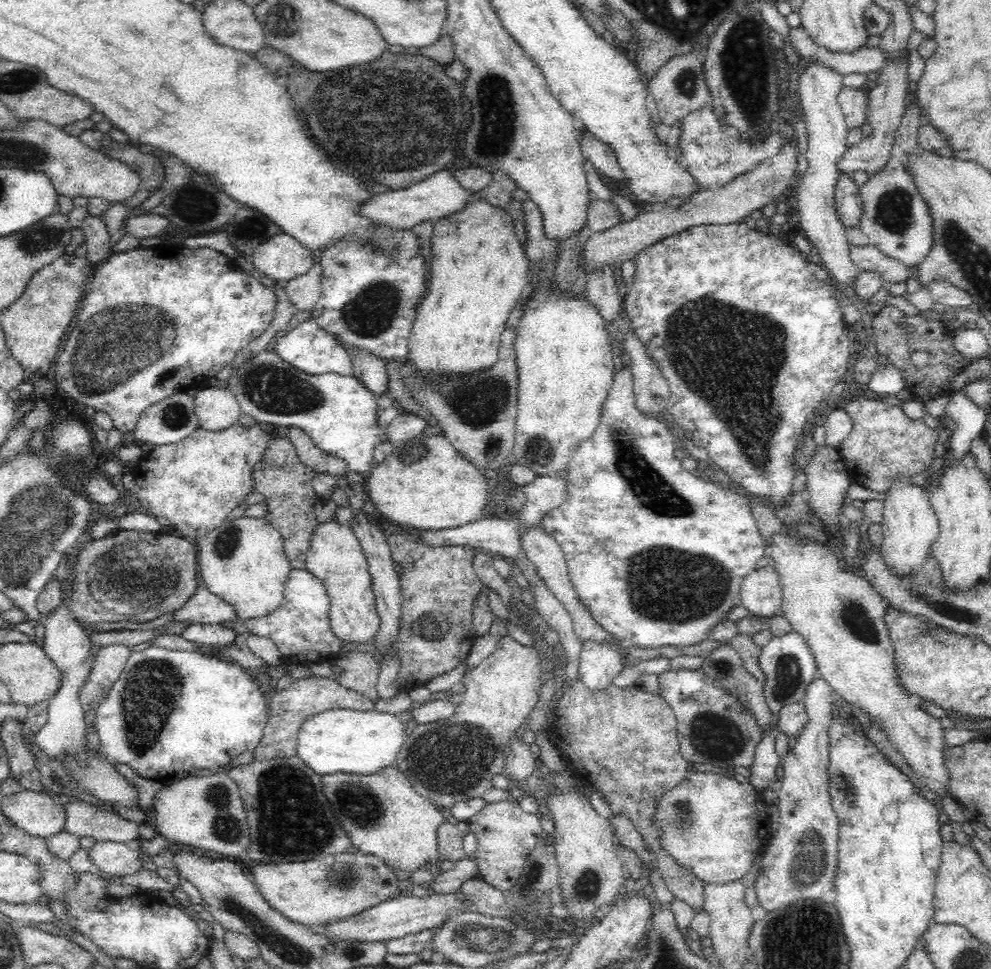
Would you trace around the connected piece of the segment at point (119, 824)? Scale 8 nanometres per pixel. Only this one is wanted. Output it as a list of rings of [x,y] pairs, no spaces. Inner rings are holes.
[[[68,801],[62,830],[78,837],[90,836],[96,841],[110,841],[132,845],[138,834],[138,826],[93,801]]]

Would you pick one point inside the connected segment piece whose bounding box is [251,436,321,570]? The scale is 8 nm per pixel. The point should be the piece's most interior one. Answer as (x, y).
(285, 482)

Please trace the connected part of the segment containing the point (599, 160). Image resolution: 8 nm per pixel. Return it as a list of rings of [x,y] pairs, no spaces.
[[[587,128],[579,132],[579,141],[584,159],[592,164],[598,174],[603,177],[623,180],[624,174],[618,165],[614,152],[602,141],[597,139]]]

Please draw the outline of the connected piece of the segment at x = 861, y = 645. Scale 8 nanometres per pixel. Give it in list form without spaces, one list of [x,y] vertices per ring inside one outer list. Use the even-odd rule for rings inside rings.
[[[775,534],[767,553],[770,555],[770,563],[775,564],[775,570],[779,574],[783,593],[780,613],[790,622],[792,629],[804,638],[815,659],[818,672],[830,683],[836,698],[844,700],[850,708],[856,707],[866,712],[872,724],[878,723],[882,727],[888,740],[912,771],[924,782],[925,779],[938,782],[939,786],[934,791],[938,796],[950,796],[950,778],[943,757],[946,747],[943,738],[945,729],[938,719],[916,704],[915,696],[910,695],[899,681],[896,652],[885,624],[885,612],[890,604],[884,602],[863,575],[856,576],[842,568],[838,558],[828,548],[824,548],[824,545]]]

